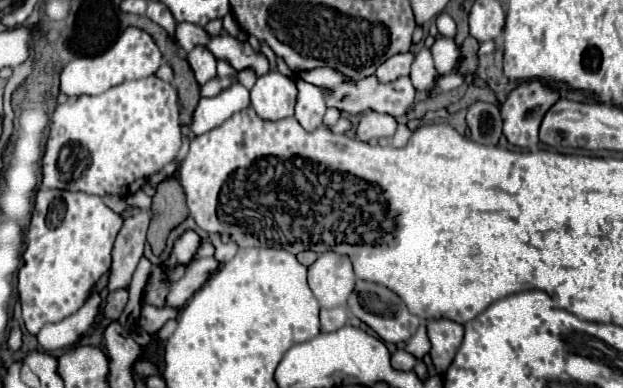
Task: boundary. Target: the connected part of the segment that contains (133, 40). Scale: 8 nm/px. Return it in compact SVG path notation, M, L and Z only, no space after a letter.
M127 27L119 35L115 45L111 49L107 49L103 55L91 57L91 59L89 57L71 59L61 71L61 93L69 95L69 97L99 95L123 81L133 81L133 79L153 75L161 67L161 63L163 63L163 55L161 55L157 43L153 41L153 37L139 27Z

